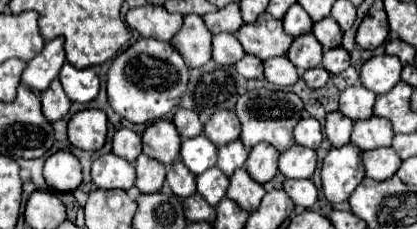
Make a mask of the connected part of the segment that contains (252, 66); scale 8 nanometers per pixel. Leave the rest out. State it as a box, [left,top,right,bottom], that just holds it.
[235,55,263,79]

